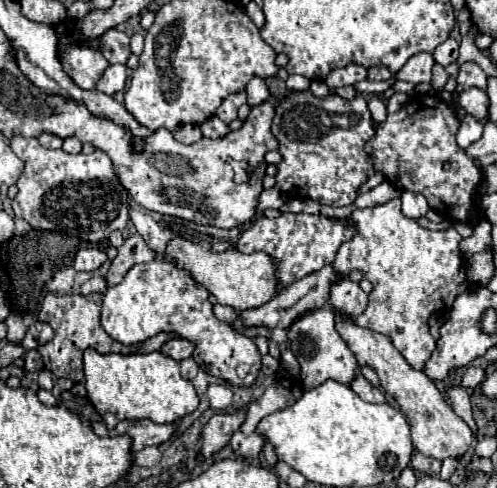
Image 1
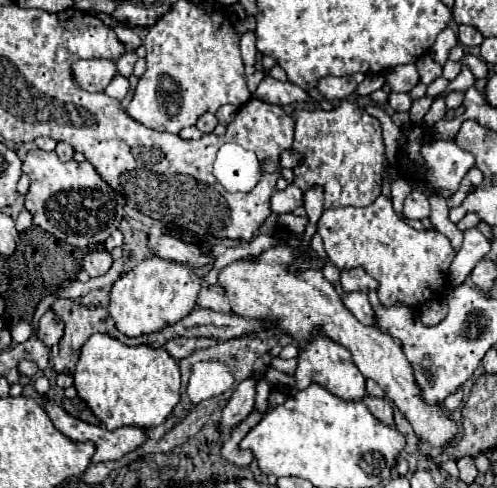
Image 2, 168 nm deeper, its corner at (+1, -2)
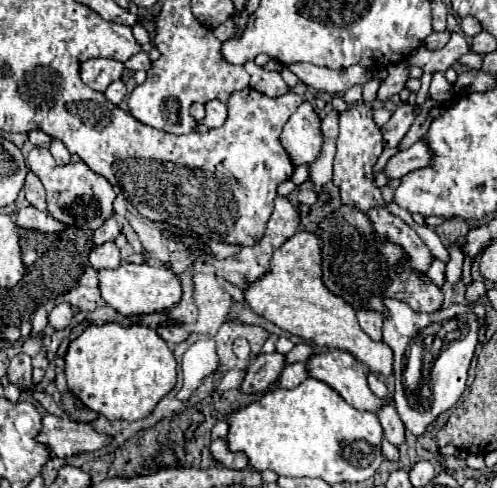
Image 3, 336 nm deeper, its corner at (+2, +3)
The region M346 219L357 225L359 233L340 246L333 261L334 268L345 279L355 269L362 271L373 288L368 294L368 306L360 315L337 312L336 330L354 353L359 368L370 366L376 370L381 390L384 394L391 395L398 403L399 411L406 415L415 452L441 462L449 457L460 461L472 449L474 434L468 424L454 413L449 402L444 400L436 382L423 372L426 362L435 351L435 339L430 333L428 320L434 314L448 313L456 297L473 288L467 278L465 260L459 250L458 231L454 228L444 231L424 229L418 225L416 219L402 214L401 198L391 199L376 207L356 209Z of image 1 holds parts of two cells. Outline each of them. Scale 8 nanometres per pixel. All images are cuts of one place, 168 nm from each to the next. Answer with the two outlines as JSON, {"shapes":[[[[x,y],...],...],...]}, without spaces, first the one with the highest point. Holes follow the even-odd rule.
{"shapes":[[[[401,198],[376,207],[356,209],[346,219],[357,225],[359,233],[340,246],[333,261],[334,268],[345,279],[355,269],[362,271],[373,288],[365,311],[360,315],[341,313],[341,317],[388,337],[408,365],[423,372],[435,351],[428,320],[434,314],[448,313],[456,297],[473,288],[459,250],[458,231],[424,229],[416,219],[402,214]]],[[[337,312],[336,330],[348,344],[350,351],[354,353],[359,368],[370,366],[376,370],[381,390],[384,394],[391,395],[399,405],[399,411],[406,415],[410,423],[411,440],[415,452],[442,462],[449,457],[460,461],[472,449],[474,434],[468,424],[460,419],[449,402],[444,400],[436,382],[426,373],[410,367],[388,337],[354,325],[351,321],[343,319],[341,312]]]]}

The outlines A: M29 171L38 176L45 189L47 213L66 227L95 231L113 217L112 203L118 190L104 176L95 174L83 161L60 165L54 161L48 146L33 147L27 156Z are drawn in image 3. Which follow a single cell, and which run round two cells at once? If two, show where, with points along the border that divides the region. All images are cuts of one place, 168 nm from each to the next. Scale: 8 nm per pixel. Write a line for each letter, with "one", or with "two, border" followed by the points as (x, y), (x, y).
A: one

